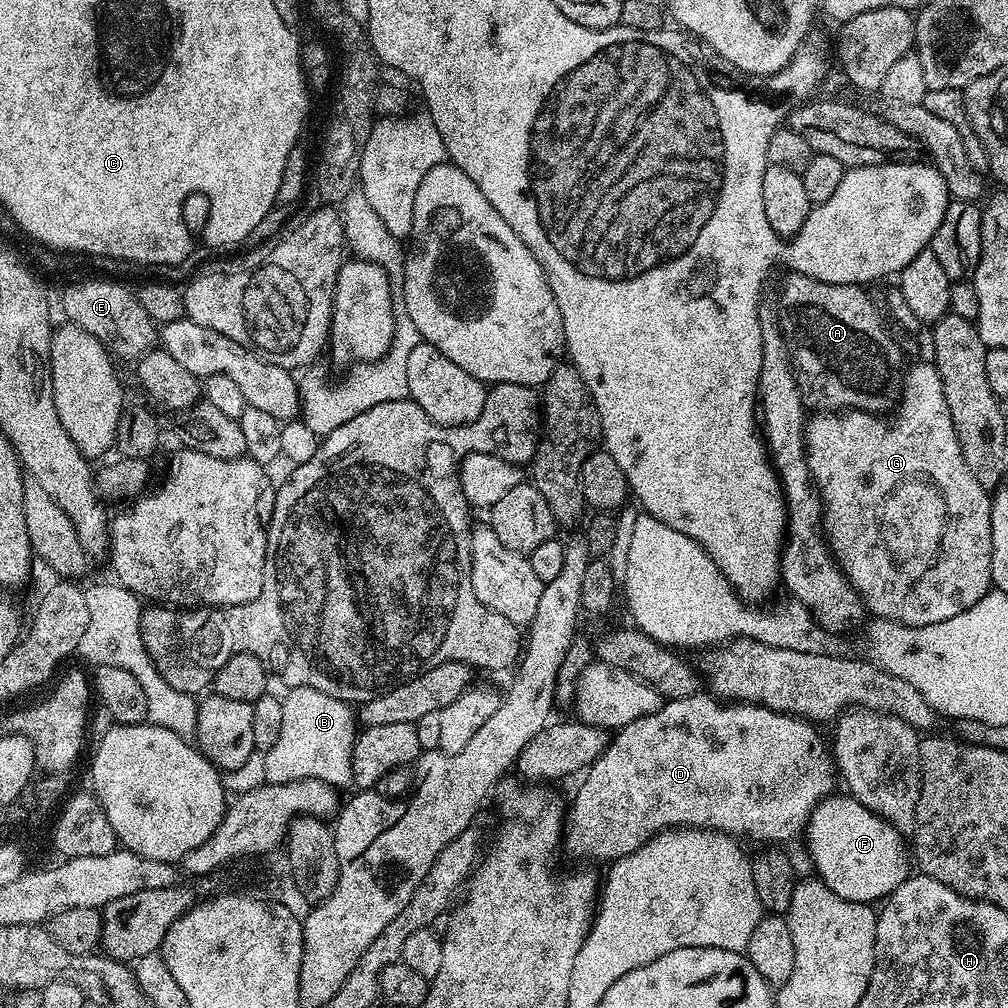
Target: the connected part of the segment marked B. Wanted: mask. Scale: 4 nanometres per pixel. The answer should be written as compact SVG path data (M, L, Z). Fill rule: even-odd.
M290 688L283 693L282 734L271 750L264 753L266 781L269 784L285 784L295 780L314 778L344 790L352 784L352 751L358 735L358 720L354 708L347 700L339 700L322 690L313 688Z

